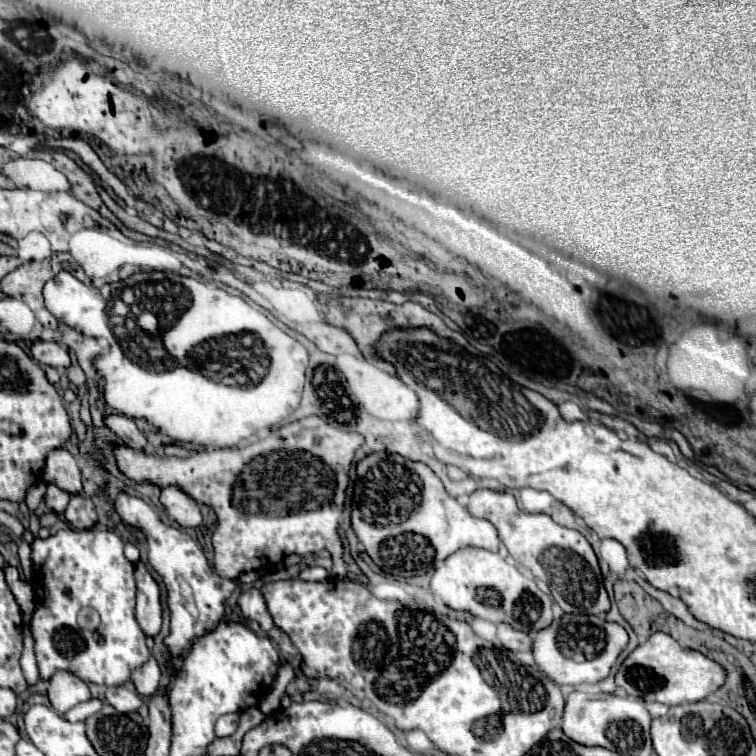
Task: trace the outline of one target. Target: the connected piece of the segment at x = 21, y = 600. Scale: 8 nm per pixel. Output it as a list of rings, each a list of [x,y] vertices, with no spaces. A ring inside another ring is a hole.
[[[11,565],[5,567],[5,579],[7,579],[7,585],[9,589],[13,591],[21,611],[23,611],[23,621],[29,623],[31,621],[31,615],[33,615],[33,609],[35,609],[35,593],[33,593],[33,587],[27,583],[27,581],[21,581],[19,577],[19,571]]]

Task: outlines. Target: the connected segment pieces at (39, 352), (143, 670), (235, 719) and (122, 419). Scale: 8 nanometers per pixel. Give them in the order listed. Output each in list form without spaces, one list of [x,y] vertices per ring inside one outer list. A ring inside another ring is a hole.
[[[37,341],[33,343],[31,349],[33,359],[37,359],[41,365],[51,365],[55,369],[67,369],[71,365],[69,349],[61,343],[47,343],[47,341]]]
[[[153,657],[131,673],[131,683],[143,697],[149,697],[159,689],[159,679],[161,679],[161,669]]]
[[[227,713],[227,715],[223,715],[223,717],[217,719],[217,723],[215,723],[215,735],[217,737],[229,737],[231,733],[235,733],[237,725],[239,725],[239,715],[237,713]]]
[[[109,415],[109,417],[105,417],[105,423],[119,439],[123,439],[125,445],[129,445],[129,447],[147,445],[145,435],[137,429],[133,419],[129,419],[125,415]]]

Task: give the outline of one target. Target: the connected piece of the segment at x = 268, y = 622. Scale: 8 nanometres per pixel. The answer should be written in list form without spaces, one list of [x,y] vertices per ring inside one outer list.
[[[259,589],[245,591],[243,597],[239,599],[239,605],[241,605],[243,615],[247,619],[251,619],[251,621],[257,621],[263,631],[269,631],[273,627],[273,619],[271,619],[271,615],[267,611],[267,603],[265,603]]]

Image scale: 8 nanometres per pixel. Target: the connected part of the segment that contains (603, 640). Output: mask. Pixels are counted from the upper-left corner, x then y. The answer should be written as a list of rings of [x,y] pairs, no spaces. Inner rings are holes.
[[[563,615],[547,629],[539,631],[533,643],[533,657],[539,669],[545,671],[557,685],[599,683],[611,673],[611,667],[627,643],[629,635],[619,623],[609,623],[591,615]]]

